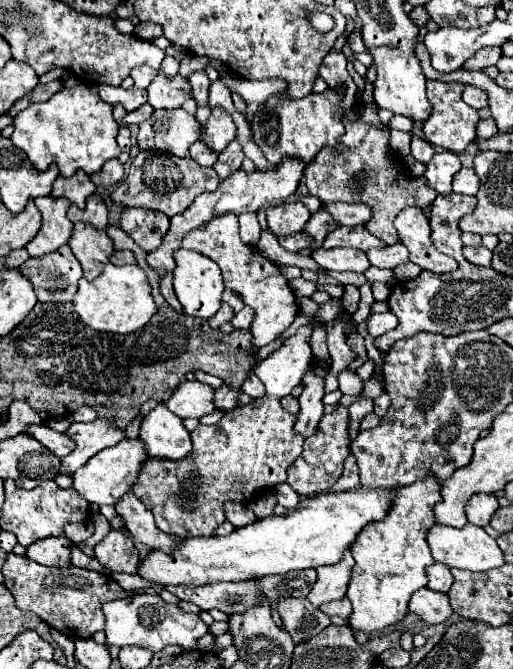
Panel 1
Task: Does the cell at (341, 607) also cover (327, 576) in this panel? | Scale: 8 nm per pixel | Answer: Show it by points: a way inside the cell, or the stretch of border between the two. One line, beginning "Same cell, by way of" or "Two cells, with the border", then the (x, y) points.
Two cells, with the border (319, 608), (324, 603), (329, 603), (338, 599), (343, 599), (346, 596)

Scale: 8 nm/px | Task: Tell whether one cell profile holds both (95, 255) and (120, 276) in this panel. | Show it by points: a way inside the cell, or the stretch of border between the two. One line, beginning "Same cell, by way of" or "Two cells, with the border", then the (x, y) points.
Two cells, with the border (83, 276), (88, 281), (93, 281), (104, 272), (109, 262)

